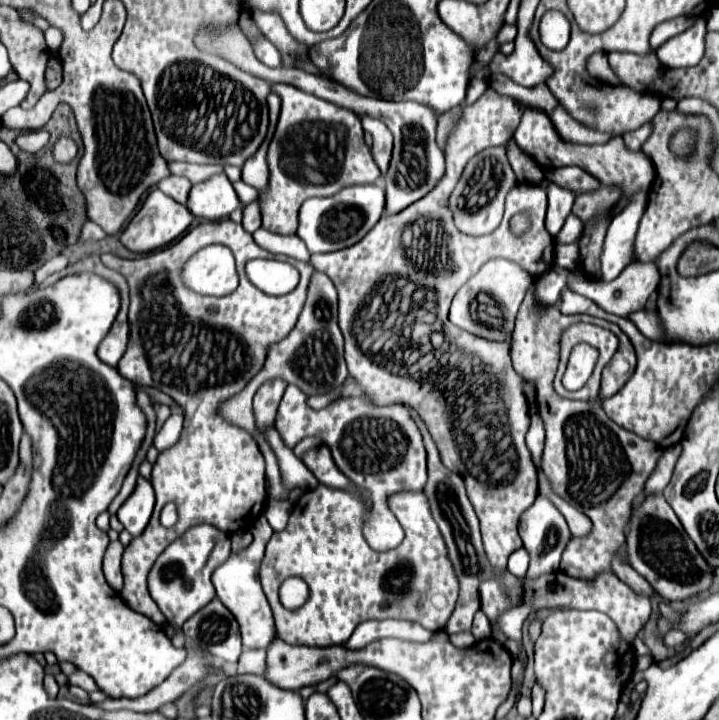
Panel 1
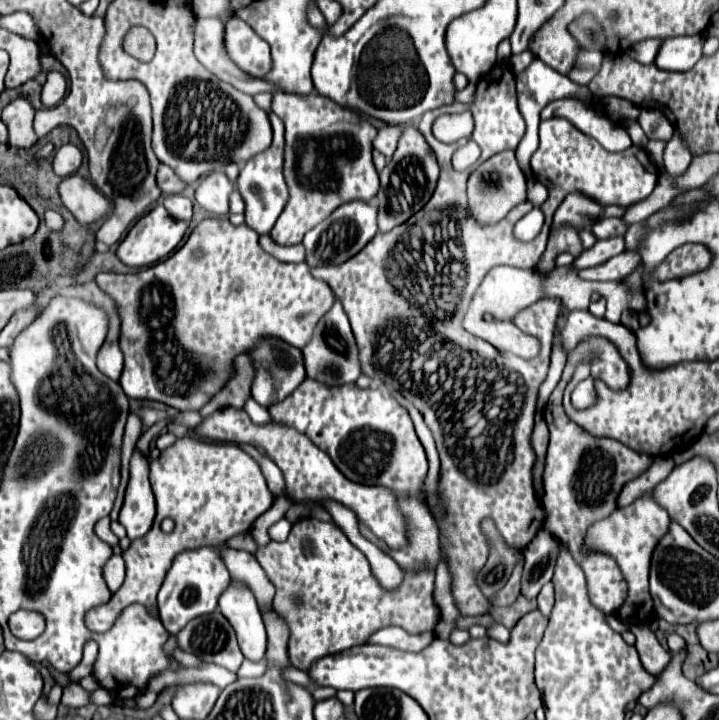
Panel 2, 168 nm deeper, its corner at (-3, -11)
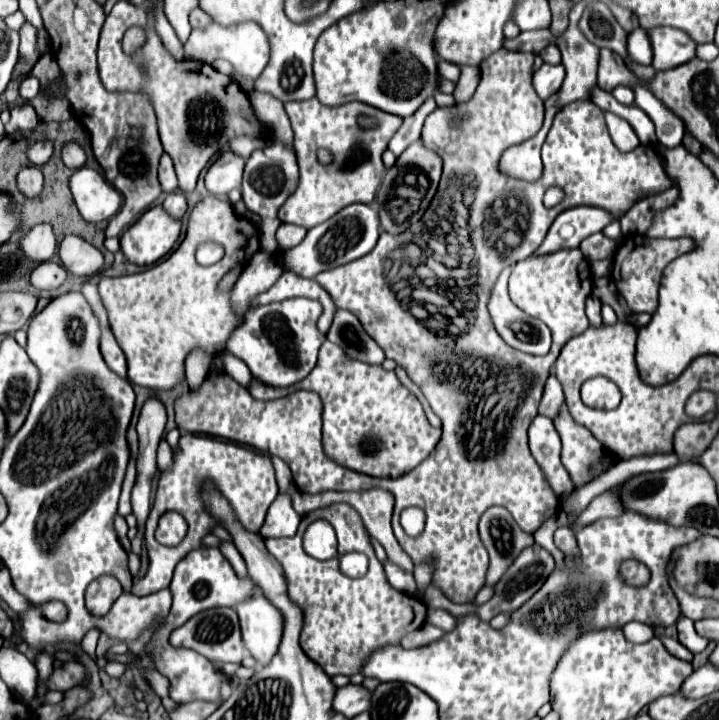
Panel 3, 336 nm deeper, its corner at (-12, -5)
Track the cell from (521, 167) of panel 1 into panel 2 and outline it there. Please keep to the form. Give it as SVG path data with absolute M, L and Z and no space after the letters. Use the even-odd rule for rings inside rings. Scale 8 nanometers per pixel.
M533 59L531 65L517 75L517 99L519 99L519 109L521 109L521 115L523 115L523 119L525 119L525 123L527 123L527 133L525 133L525 137L521 139L519 147L515 149L517 163L519 163L519 167L521 167L523 171L529 169L529 159L531 159L531 155L535 153L535 149L539 147L537 129L539 129L539 113L541 113L541 109L543 109L547 103L555 101L555 99L565 99L565 97L571 97L571 95L573 95L573 97L579 97L579 99L583 99L583 101L591 101L591 93L587 91L587 87L581 87L581 85L573 83L567 75L559 75L555 69L547 67L547 65L545 65L543 61L539 61L539 59Z

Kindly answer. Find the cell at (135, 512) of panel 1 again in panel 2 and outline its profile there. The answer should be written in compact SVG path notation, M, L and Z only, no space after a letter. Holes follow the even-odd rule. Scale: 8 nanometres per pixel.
M135 451L131 459L131 479L125 493L125 503L119 513L119 523L127 529L127 537L143 537L155 517L155 497L149 485L149 461Z

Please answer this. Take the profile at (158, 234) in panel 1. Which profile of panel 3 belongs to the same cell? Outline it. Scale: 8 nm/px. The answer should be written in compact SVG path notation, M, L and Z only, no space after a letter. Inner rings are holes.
M160 205L148 209L120 237L120 249L130 263L152 265L160 261L180 235L180 221L170 217Z

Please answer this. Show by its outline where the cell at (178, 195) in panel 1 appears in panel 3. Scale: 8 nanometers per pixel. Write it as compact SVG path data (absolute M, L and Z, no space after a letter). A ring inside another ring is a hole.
M180 191L166 195L166 199L162 201L162 207L164 207L164 211L166 211L168 215L172 215L172 217L176 217L176 219L182 219L182 217L186 215L186 211L188 211L186 197L184 197L184 193L180 193Z

